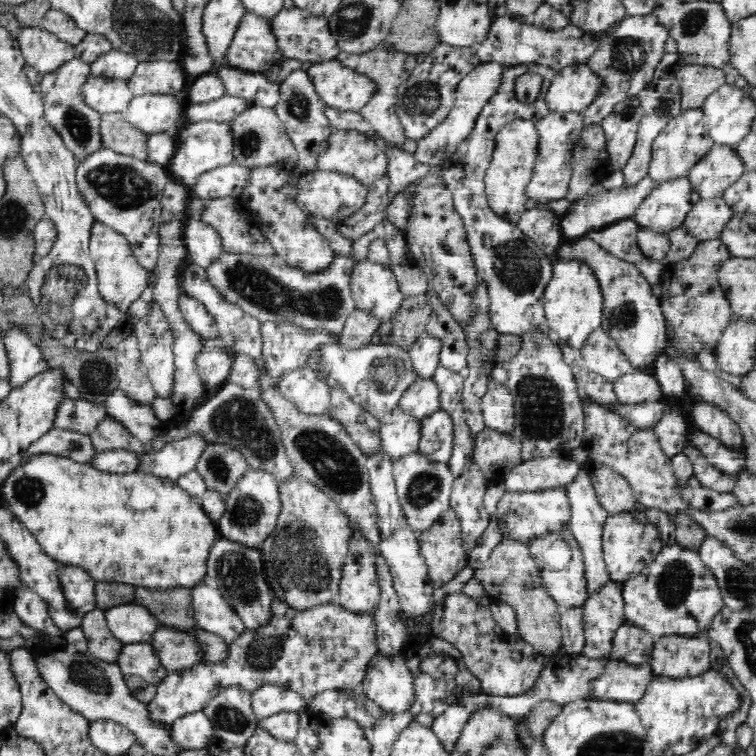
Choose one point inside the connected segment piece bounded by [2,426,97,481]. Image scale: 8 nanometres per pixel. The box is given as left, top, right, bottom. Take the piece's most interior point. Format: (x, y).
(60, 442)

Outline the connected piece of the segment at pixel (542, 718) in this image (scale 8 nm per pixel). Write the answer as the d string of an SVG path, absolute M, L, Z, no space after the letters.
M540 701L534 704L526 716L518 718L516 726L517 742L520 748L528 752L532 744L538 744L544 735L544 728L561 711L562 707L556 703Z

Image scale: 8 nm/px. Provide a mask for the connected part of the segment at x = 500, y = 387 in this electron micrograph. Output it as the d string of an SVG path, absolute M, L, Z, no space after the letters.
M489 379L481 401L485 425L502 434L510 434L515 428L515 407L507 386Z

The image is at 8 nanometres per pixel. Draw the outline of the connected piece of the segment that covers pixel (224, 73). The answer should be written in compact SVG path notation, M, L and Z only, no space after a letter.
M215 64L212 73L219 74L228 95L242 99L248 107L276 108L280 102L280 85L268 81L264 73L250 73Z

